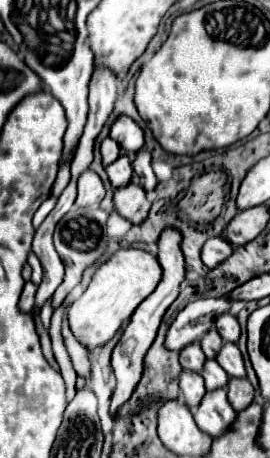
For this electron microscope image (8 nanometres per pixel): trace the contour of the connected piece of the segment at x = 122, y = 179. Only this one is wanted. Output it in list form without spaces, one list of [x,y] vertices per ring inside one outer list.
[[[120,155],[112,165],[108,165],[108,167],[106,167],[106,173],[108,173],[110,183],[112,183],[112,187],[114,187],[114,189],[128,185],[128,181],[132,181],[132,177],[134,177],[130,157]]]

